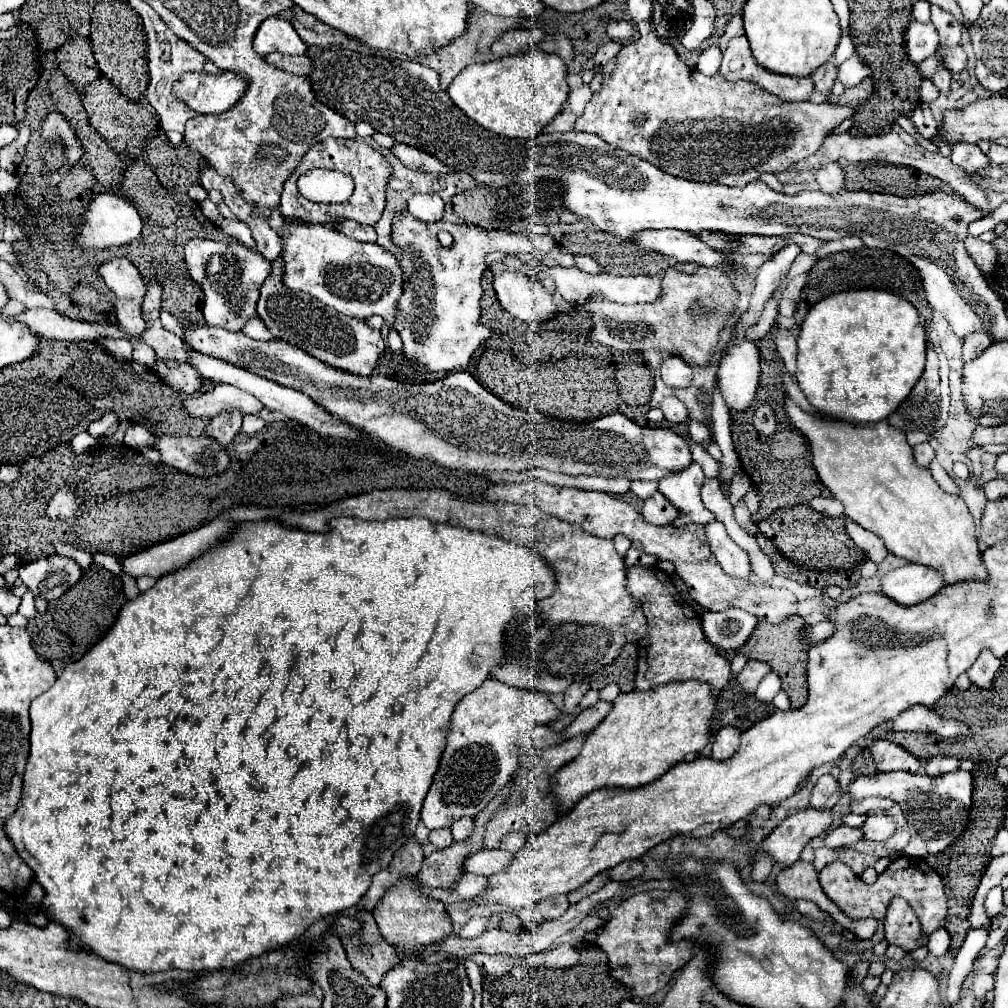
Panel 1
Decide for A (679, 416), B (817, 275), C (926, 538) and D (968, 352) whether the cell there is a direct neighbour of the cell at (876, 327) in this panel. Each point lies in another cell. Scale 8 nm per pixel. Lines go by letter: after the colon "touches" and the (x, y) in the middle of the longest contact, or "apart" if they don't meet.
A: apart
B: touches (865, 289)
C: touches (850, 422)
D: apart

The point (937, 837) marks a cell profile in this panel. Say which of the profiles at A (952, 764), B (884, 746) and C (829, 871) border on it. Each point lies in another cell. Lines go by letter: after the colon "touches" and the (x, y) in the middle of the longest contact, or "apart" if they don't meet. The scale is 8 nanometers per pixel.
A: touches (942, 774)
B: touches (898, 770)
C: touches (912, 856)

